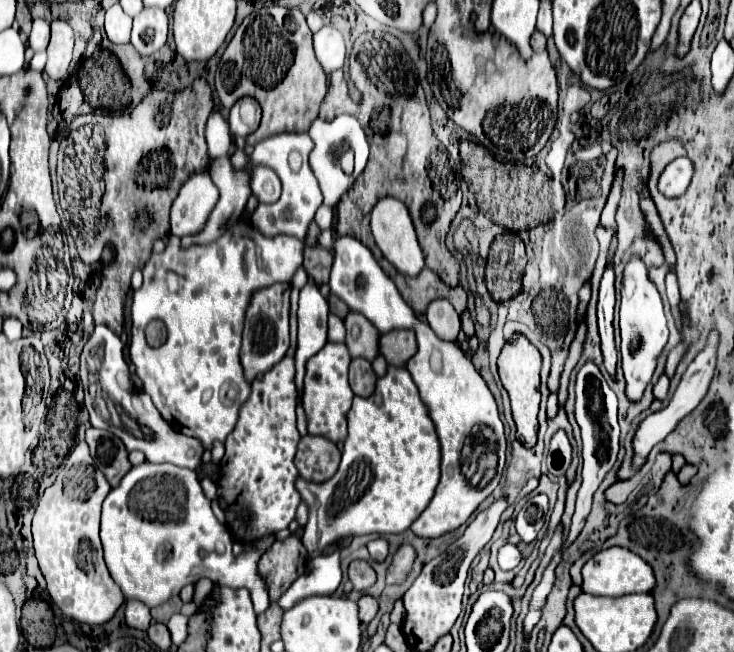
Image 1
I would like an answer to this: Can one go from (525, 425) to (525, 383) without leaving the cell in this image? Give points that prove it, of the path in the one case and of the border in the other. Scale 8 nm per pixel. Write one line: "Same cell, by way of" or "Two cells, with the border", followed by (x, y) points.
Same cell, by way of (521, 404)

